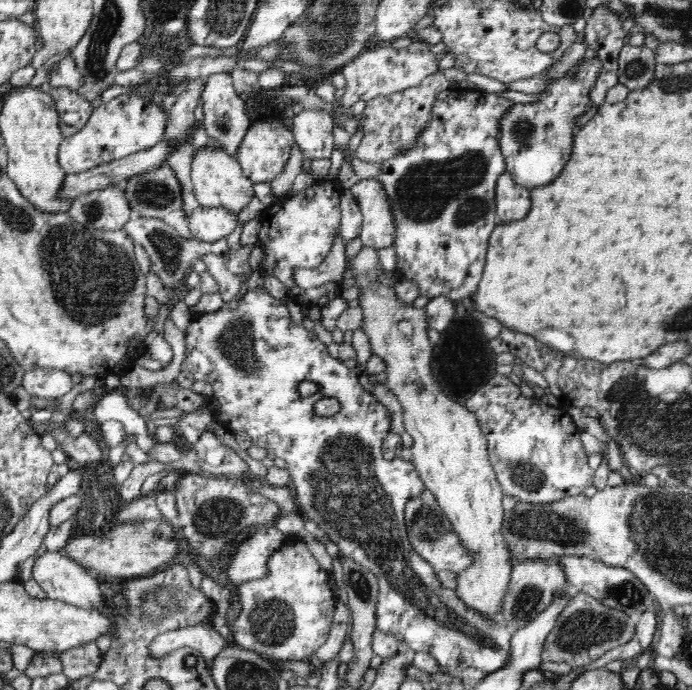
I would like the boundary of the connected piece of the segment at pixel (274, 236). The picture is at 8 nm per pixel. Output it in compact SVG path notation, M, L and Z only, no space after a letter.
M319 179L302 191L284 198L278 206L261 218L258 245L264 249L265 257L261 274L272 275L288 287L289 298L304 307L322 308L339 297L339 284L324 284L318 288L303 289L294 281L295 269L312 269L320 266L331 252L334 239L340 230L340 192L343 188L337 179Z

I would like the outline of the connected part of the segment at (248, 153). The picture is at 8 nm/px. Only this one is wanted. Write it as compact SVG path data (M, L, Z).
M254 121L248 128L242 144L238 146L235 158L240 163L246 177L254 183L272 182L276 176L282 174L282 170L290 158L293 144L294 135L287 121Z

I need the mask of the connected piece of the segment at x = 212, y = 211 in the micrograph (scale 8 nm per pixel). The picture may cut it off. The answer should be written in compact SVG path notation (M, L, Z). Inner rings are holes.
M198 207L187 217L194 239L214 243L226 239L238 226L238 215L226 207Z

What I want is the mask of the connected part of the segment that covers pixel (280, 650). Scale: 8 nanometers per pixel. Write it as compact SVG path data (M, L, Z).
M296 535L286 536L280 548L268 557L267 567L265 577L242 582L235 590L242 605L238 617L230 627L235 645L257 652L272 661L294 659L307 662L309 656L328 640L332 628L338 598L329 582L330 573L321 568L306 543Z

